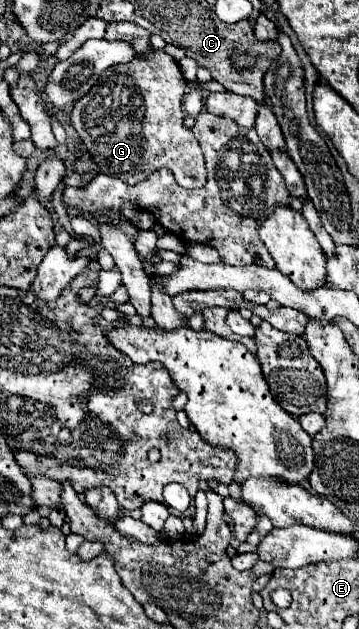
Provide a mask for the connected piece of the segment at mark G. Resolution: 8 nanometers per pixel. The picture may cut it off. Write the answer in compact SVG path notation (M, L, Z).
M110 23L106 39L128 41L132 43L132 49L144 57L110 67L88 95L74 103L70 121L92 155L92 161L98 165L100 173L118 177L128 185L136 185L156 169L168 167L180 186L188 189L204 187L206 169L202 149L192 131L182 125L186 79L180 65L164 49L152 49L150 33L136 23Z

